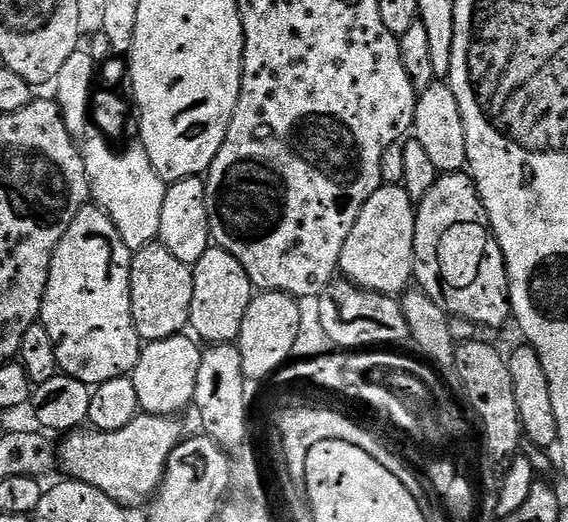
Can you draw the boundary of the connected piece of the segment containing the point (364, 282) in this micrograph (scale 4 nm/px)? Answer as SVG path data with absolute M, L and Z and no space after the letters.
M382 185L365 200L361 208L361 216L353 224L353 232L349 232L349 240L345 240L345 248L341 248L341 260L338 273L346 281L360 286L363 290L372 290L378 294L399 296L412 285L415 277L415 212L417 206L412 202L409 192L402 185Z

